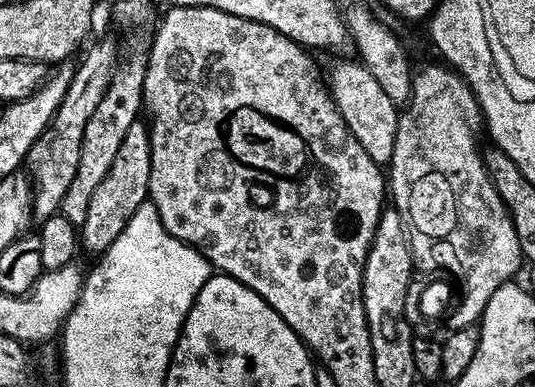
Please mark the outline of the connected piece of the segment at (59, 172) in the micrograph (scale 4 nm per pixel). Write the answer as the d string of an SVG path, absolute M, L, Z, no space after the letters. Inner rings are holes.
M99 40L89 48L82 53L83 61L74 65L69 90L65 90L57 114L53 114L49 126L45 126L41 138L33 142L25 161L26 171L33 181L33 216L39 222L58 213L61 198L65 198L65 190L69 190L69 182L73 182L77 158L81 158L81 134L85 134L85 122L89 122L93 110L97 110L97 102L101 102L101 94L105 94L105 86L109 86L111 73L115 70L117 52L115 56L113 41Z

